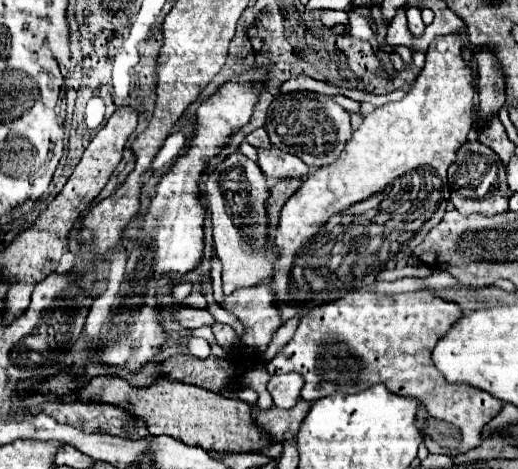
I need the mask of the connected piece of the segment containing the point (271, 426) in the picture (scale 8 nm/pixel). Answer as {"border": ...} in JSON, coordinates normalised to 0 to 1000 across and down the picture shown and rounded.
{"border":[[[577,851],[569,859],[569,868],[562,872],[539,872],[539,868],[523,868],[515,876],[496,876],[492,881],[492,898],[523,923],[527,940],[554,940],[566,936],[581,910],[581,898],[593,889],[600,872],[600,859],[589,851]]]}

